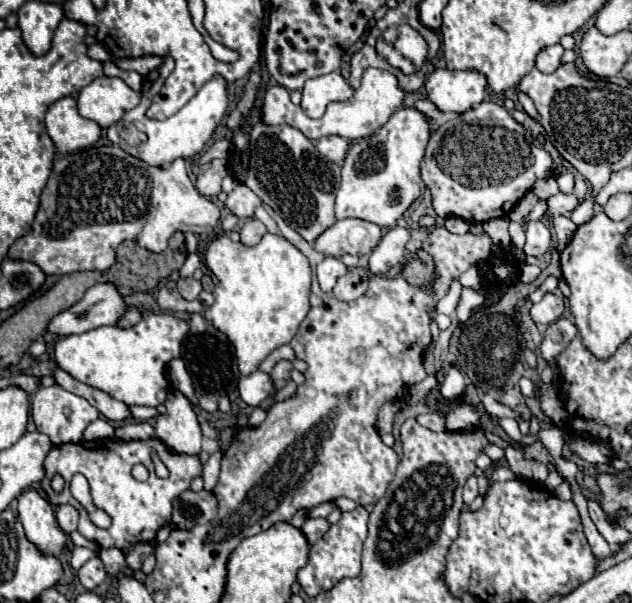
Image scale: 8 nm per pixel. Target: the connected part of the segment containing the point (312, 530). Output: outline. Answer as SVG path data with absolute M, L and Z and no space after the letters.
M309 517L309 519L305 519L305 523L301 527L301 533L305 535L307 543L313 545L315 541L319 541L327 533L327 527L329 527L329 523L325 519L313 519L313 517Z

